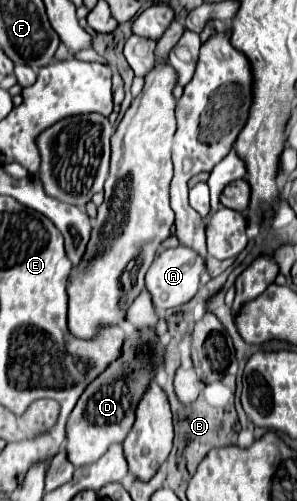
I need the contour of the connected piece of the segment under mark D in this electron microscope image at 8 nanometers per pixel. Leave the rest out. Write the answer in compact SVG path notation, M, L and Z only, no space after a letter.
M154 328L130 332L124 340L120 358L116 358L116 362L110 362L110 366L106 366L106 370L86 386L66 426L66 452L68 460L74 466L92 464L100 456L104 456L104 452L112 444L124 442L136 420L136 406L140 404L140 396L144 396L144 390L148 390L150 382L154 380L156 368L164 362L158 340L160 338Z

